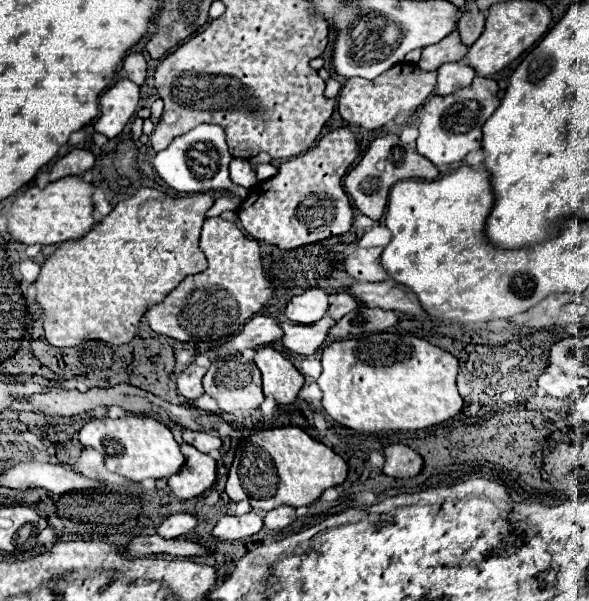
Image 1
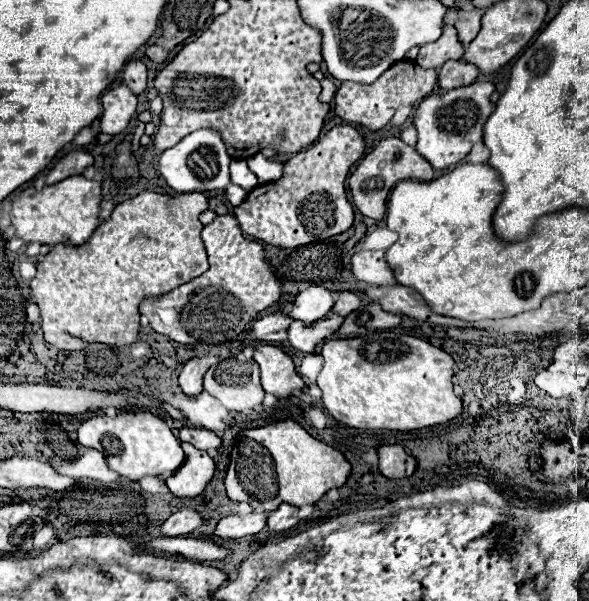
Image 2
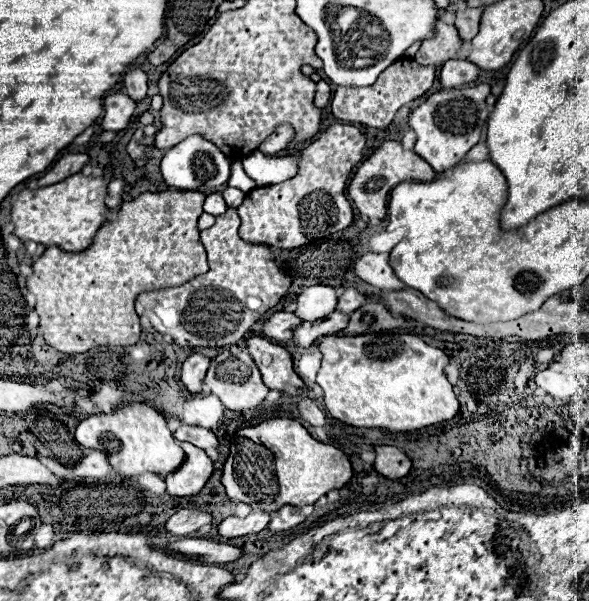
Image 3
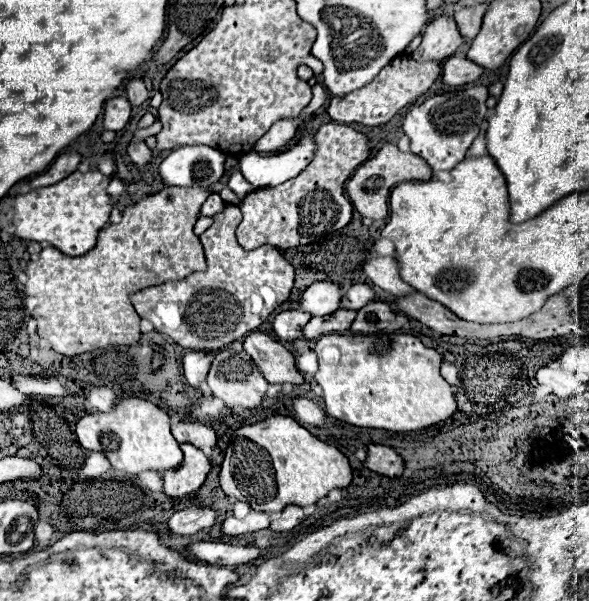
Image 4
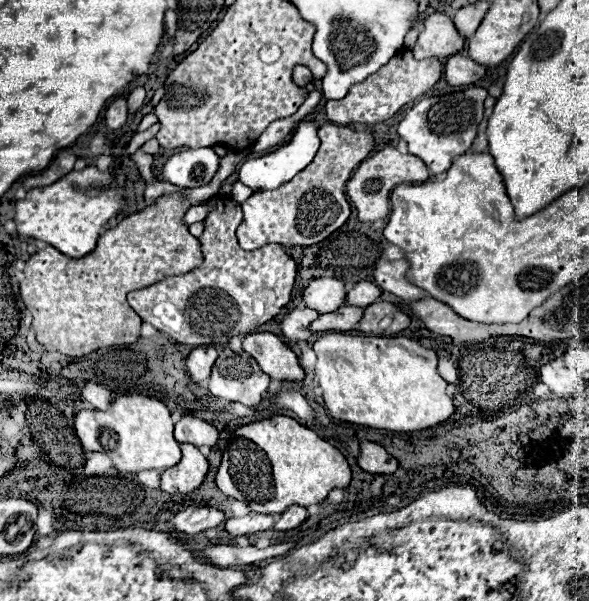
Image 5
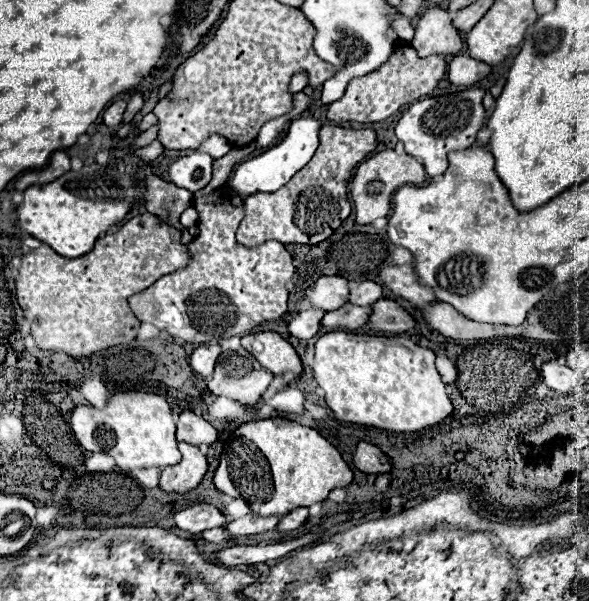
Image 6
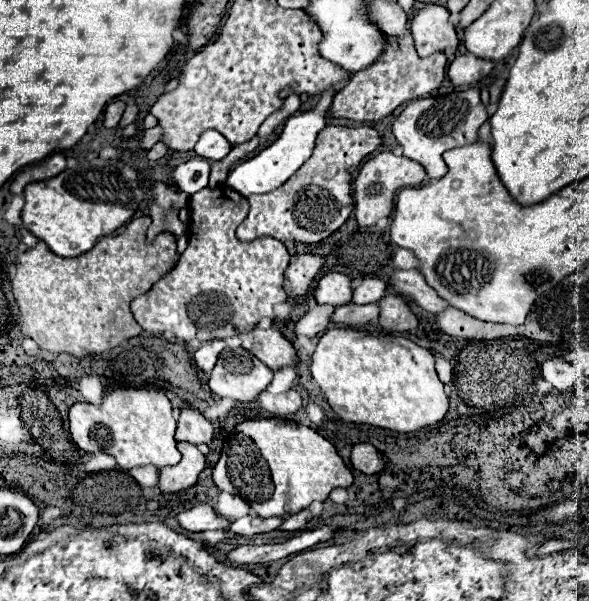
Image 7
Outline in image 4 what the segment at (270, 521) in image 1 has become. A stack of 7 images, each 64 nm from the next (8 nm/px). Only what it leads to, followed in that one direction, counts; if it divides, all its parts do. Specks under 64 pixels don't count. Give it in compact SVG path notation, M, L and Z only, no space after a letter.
M286 506L284 510L282 510L282 514L280 514L280 518L278 520L272 520L272 526L270 526L270 530L274 530L274 532L284 532L284 530L292 530L294 526L298 526L302 520L304 520L306 516L304 516L304 512L302 512L302 508L300 506Z

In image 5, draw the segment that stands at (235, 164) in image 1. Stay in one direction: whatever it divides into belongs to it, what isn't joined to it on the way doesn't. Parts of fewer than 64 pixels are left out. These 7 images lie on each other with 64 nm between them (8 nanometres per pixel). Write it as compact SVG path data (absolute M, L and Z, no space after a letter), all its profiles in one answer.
M236 180L236 182L232 184L232 198L236 198L236 202L244 202L252 192L254 192L254 190L248 188L248 186L244 186L240 180Z

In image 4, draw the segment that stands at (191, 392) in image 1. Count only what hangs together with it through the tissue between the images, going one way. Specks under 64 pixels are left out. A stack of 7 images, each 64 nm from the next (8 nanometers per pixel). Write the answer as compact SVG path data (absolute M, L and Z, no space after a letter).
M190 350L184 356L184 378L192 388L200 388L200 384L206 380L210 364L214 360L212 352L200 352L200 350Z

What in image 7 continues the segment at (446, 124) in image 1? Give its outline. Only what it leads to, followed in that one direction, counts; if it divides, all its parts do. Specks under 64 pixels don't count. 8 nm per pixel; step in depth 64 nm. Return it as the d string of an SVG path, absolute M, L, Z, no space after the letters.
M470 88L464 92L452 92L446 96L416 100L404 108L404 112L396 118L392 132L398 144L406 150L410 160L420 162L430 178L442 178L446 174L446 164L442 154L446 150L474 144L478 138L478 128L488 120L486 108L480 102L480 90Z

